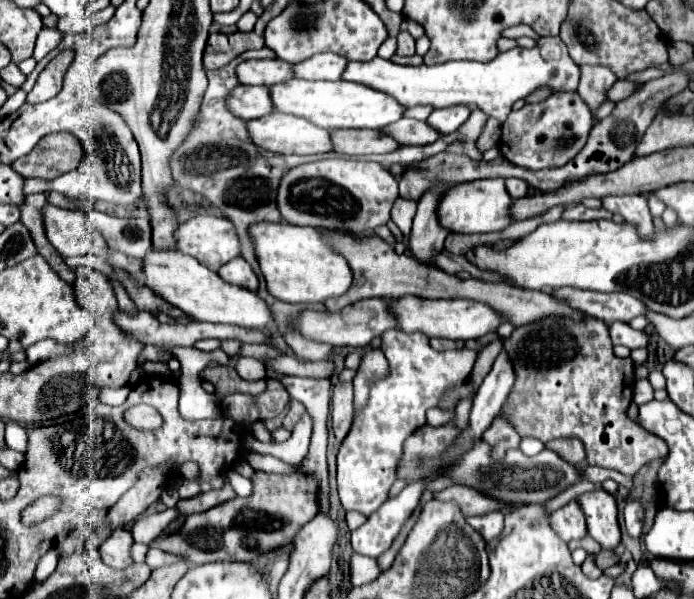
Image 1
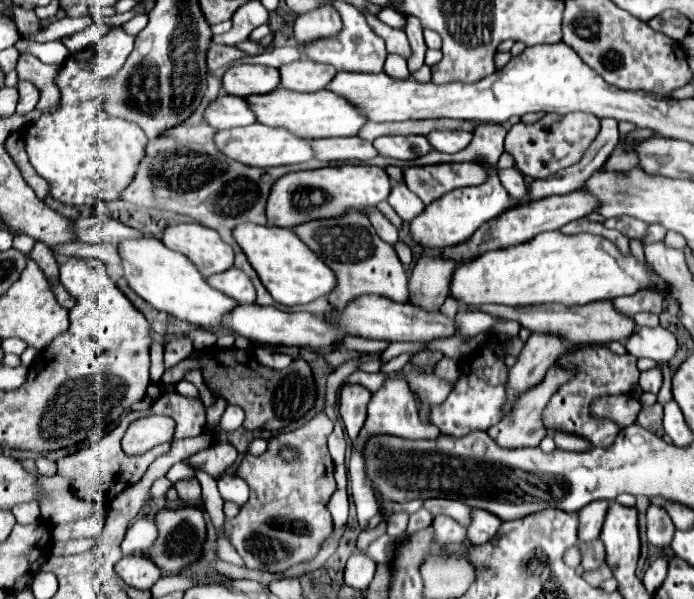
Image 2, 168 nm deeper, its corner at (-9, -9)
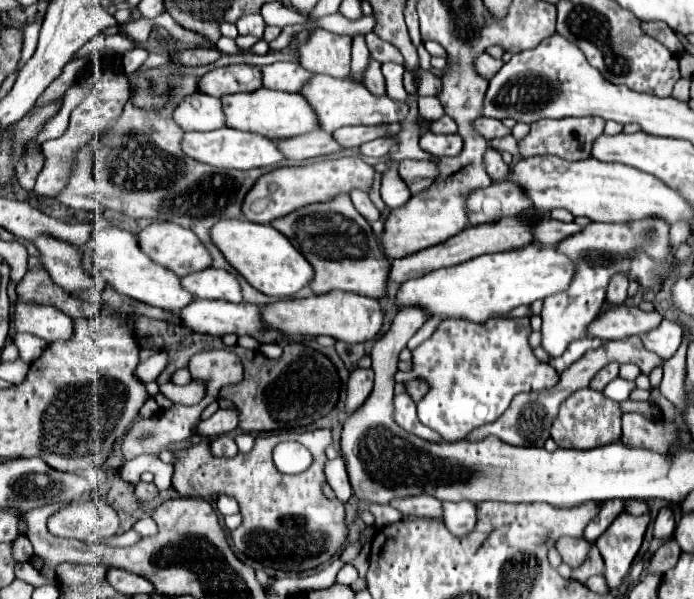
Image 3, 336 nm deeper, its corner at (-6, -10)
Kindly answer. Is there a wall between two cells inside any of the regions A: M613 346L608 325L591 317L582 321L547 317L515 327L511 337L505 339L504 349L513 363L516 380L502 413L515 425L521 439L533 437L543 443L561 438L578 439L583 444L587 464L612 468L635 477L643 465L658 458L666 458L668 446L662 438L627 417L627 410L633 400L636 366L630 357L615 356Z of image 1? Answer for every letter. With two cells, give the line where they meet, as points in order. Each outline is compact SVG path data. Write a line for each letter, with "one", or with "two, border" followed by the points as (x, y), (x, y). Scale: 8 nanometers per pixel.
A: one

